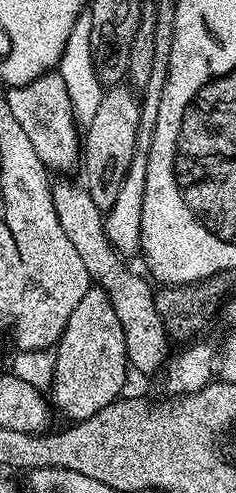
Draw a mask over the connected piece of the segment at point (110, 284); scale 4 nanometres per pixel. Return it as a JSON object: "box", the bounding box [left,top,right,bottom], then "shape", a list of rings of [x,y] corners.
{"box":[52,179,172,373],"shape":[[[70,179],[59,181],[62,182],[59,185],[57,182],[52,188],[56,219],[60,219],[60,227],[64,227],[64,235],[72,239],[72,247],[76,247],[84,267],[88,267],[91,282],[108,295],[116,311],[116,317],[120,319],[120,327],[124,327],[126,360],[129,368],[139,369],[142,373],[154,373],[157,369],[159,372],[171,356],[172,338],[160,319],[160,311],[156,311],[155,290],[150,289],[151,282],[122,262],[125,261],[123,254],[114,248],[106,234],[103,210],[98,209],[96,203],[92,203],[92,195],[88,195],[86,188],[81,184],[73,185]]]}

